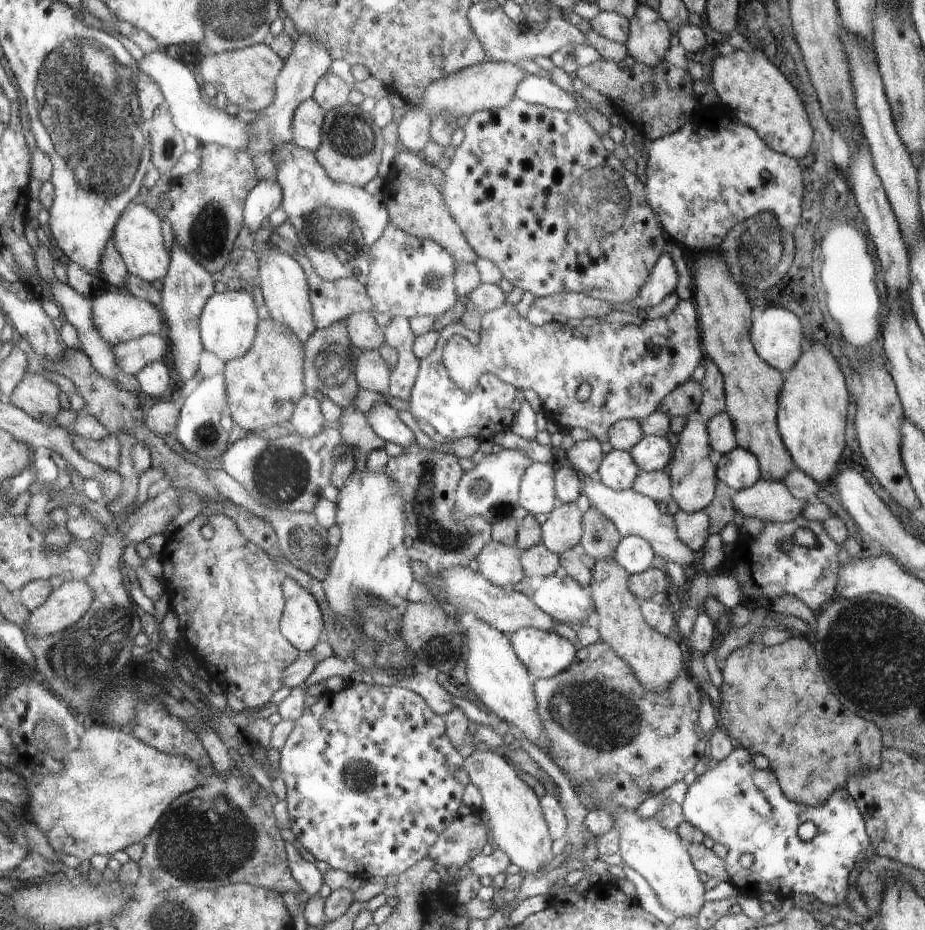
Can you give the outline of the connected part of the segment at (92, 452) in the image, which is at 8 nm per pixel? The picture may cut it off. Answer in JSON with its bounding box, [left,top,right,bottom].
[66,427,123,472]

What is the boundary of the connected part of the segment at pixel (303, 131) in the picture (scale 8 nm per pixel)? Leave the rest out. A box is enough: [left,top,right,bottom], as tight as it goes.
[293,99,325,154]

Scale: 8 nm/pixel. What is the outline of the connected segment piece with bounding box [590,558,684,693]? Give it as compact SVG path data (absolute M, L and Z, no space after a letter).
M614 558L595 562L590 588L593 606L600 619L596 628L601 641L629 665L637 680L646 689L658 693L670 688L684 674L684 654L672 638L666 638L646 622L641 612L641 601L630 592L629 576Z

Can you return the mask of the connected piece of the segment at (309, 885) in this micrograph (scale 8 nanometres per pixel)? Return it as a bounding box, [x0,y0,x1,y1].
[285,843,325,899]

